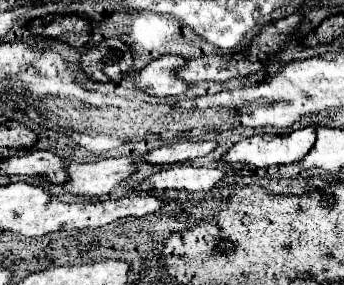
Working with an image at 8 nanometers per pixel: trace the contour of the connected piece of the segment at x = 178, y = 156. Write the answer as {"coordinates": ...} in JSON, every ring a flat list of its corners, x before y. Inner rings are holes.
{"coordinates":[[178,142,170,146,154,148,146,154,146,162,150,164,180,164,204,156,216,148,216,142]]}

